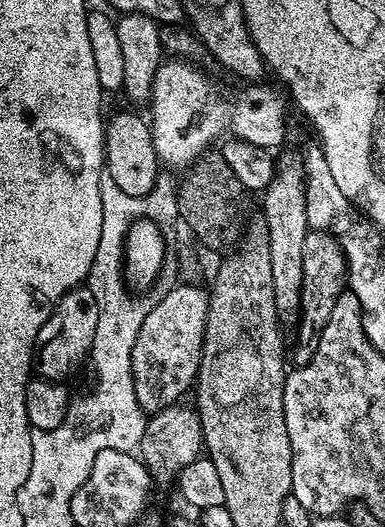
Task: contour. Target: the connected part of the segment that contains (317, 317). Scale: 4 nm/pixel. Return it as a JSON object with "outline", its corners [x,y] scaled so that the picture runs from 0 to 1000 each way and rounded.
{"outline":[[[800,435],[792,448],[792,471],[782,471],[782,577],[777,579],[777,609],[766,634],[766,694],[803,691],[813,668],[823,668],[823,653],[834,630],[844,630],[844,615],[855,615],[855,600],[865,600],[865,577],[875,577],[875,562],[896,556],[901,531],[901,495],[891,472],[873,463],[857,444],[829,436]]]}

